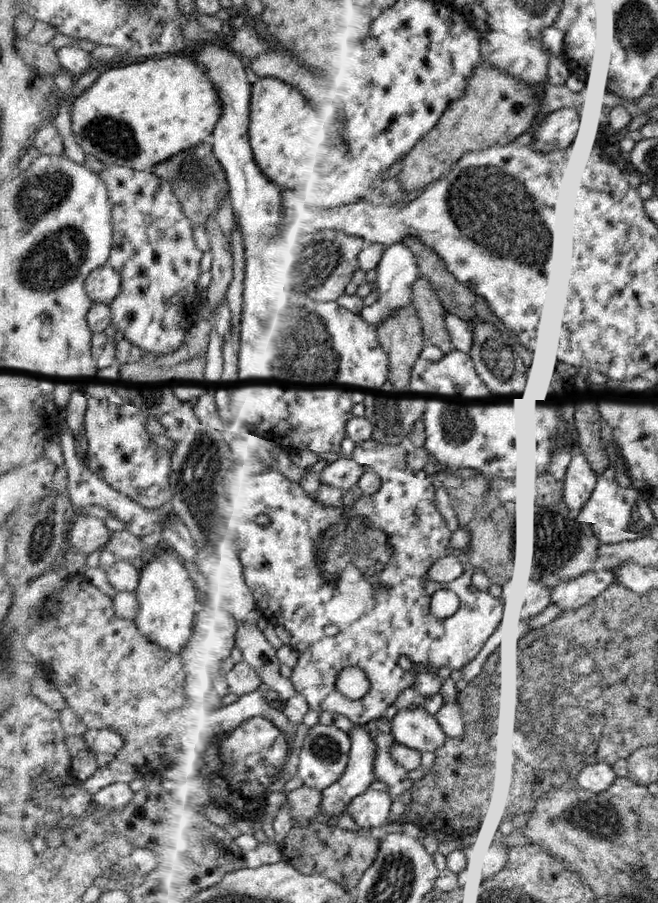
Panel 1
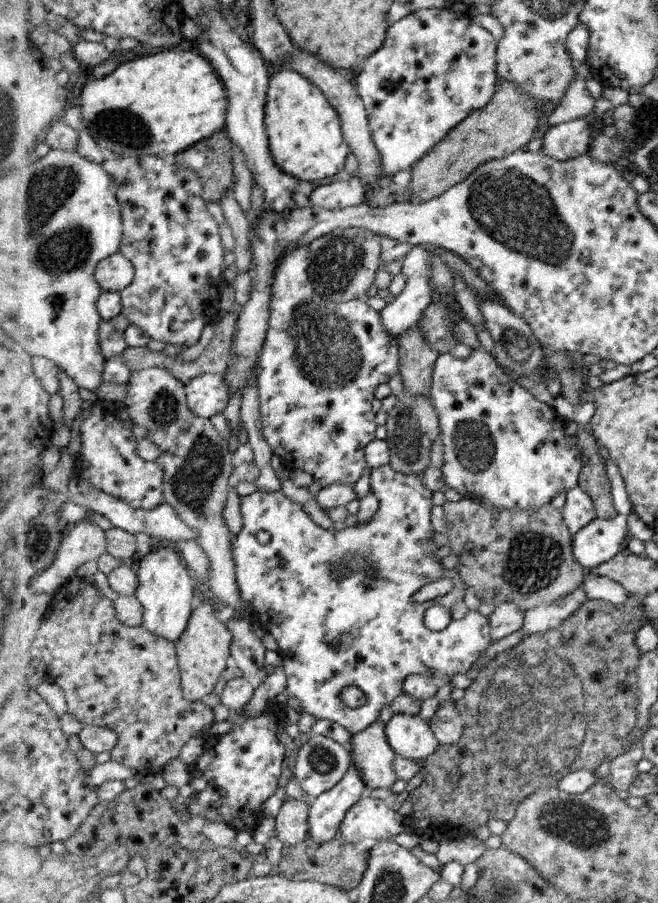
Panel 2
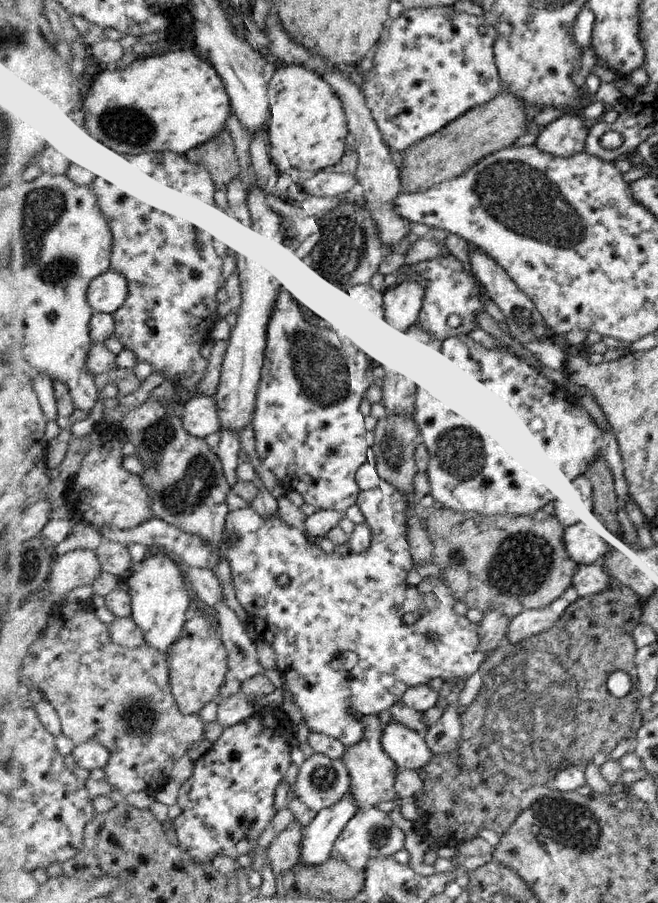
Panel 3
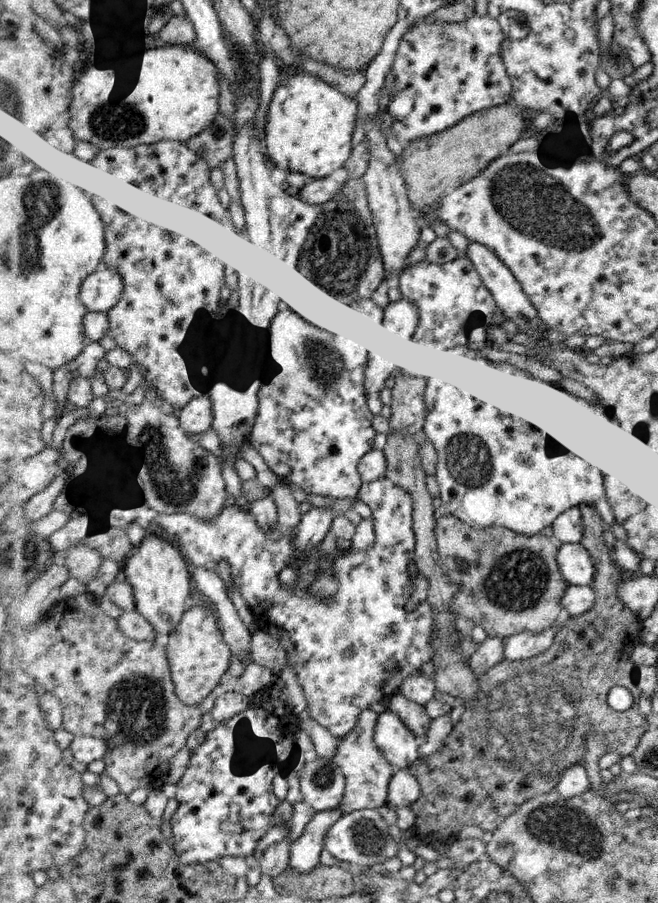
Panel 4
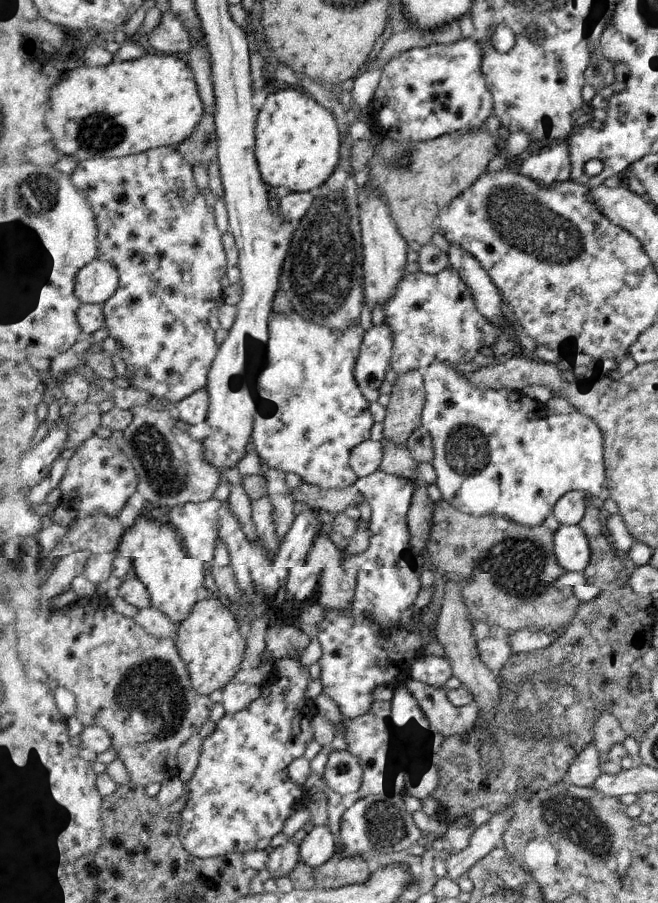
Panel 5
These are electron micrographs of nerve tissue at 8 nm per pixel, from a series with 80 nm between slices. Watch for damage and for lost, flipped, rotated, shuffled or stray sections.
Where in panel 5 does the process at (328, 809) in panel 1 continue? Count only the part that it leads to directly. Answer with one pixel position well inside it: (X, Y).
(317, 847)

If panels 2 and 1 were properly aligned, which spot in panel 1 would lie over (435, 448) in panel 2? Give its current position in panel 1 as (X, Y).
(416, 425)

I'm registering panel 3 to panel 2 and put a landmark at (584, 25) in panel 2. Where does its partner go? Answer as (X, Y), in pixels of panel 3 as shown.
(582, 16)

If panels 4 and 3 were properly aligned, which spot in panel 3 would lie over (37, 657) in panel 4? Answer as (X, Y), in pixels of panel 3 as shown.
(35, 669)

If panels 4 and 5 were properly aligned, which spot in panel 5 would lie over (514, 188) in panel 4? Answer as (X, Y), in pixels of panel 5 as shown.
(497, 202)

